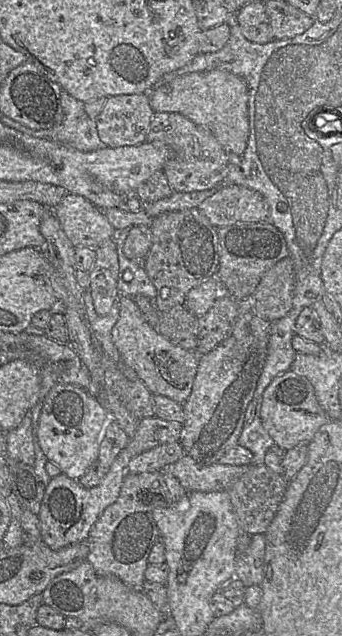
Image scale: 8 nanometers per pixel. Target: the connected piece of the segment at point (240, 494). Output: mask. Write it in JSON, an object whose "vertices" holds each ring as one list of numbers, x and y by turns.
{"vertices":[[264,464,248,465,249,470,234,481,225,491,230,496,241,533,246,535,265,534,281,504,289,481]]}

